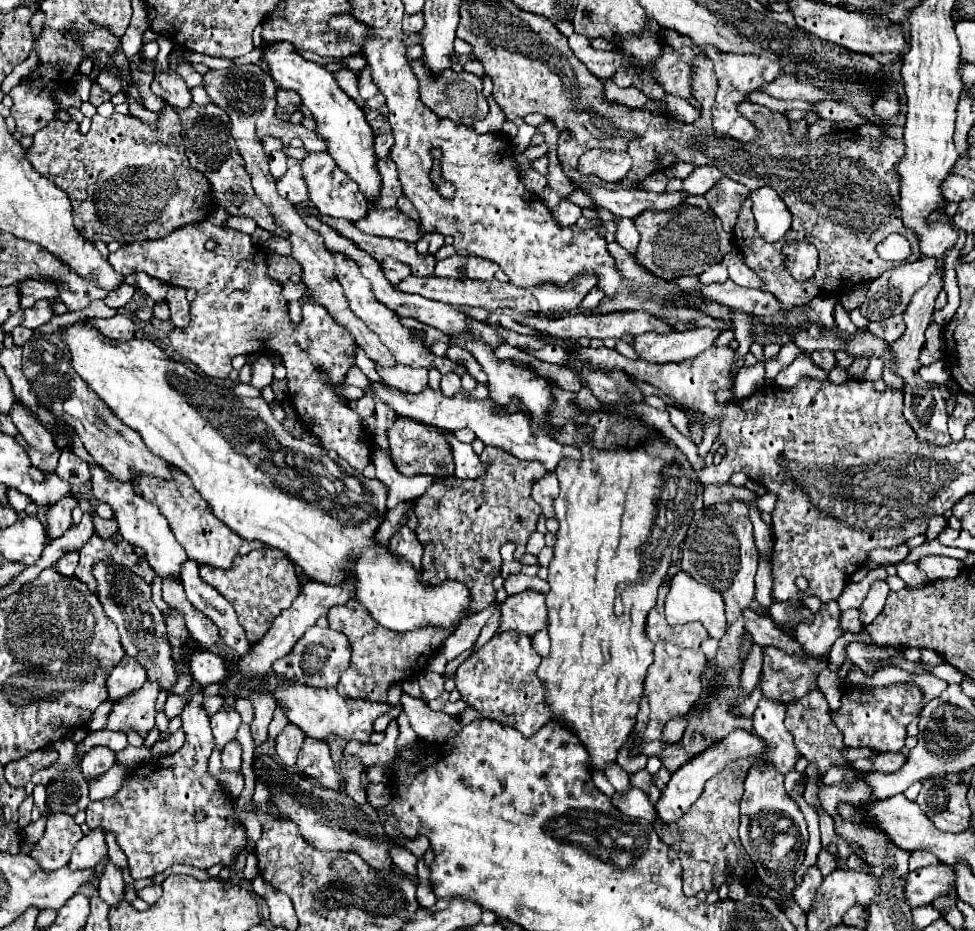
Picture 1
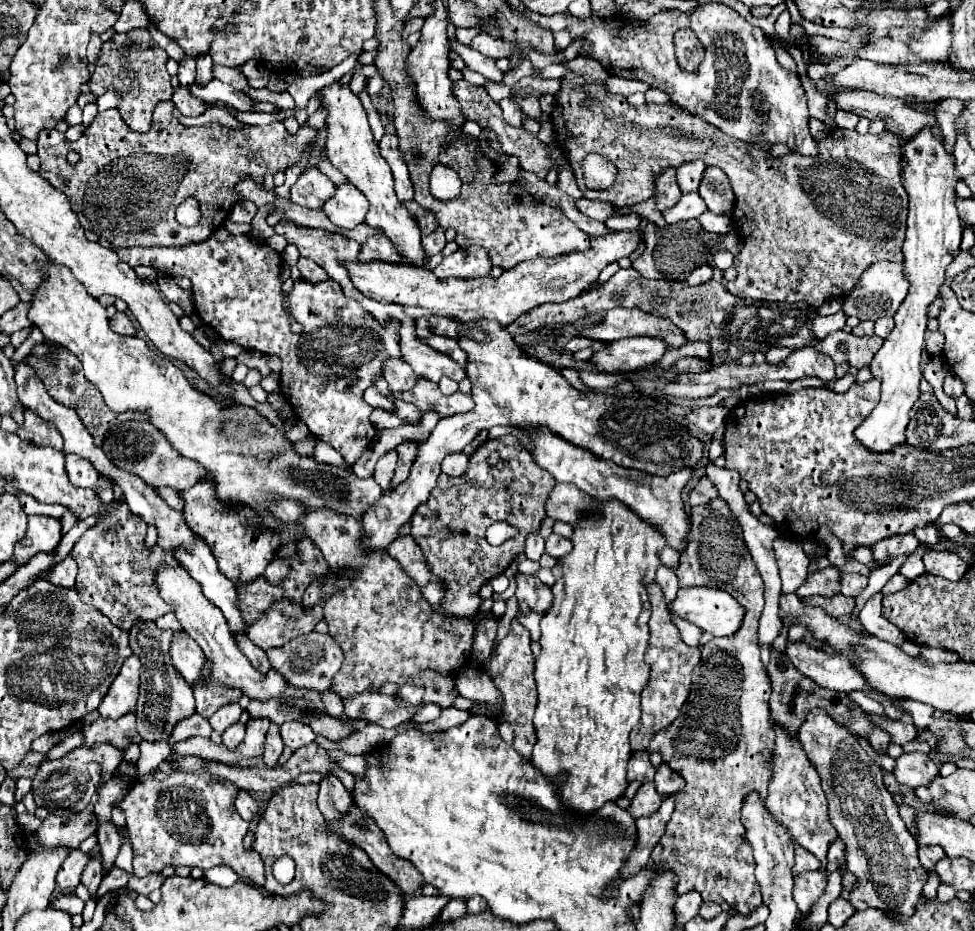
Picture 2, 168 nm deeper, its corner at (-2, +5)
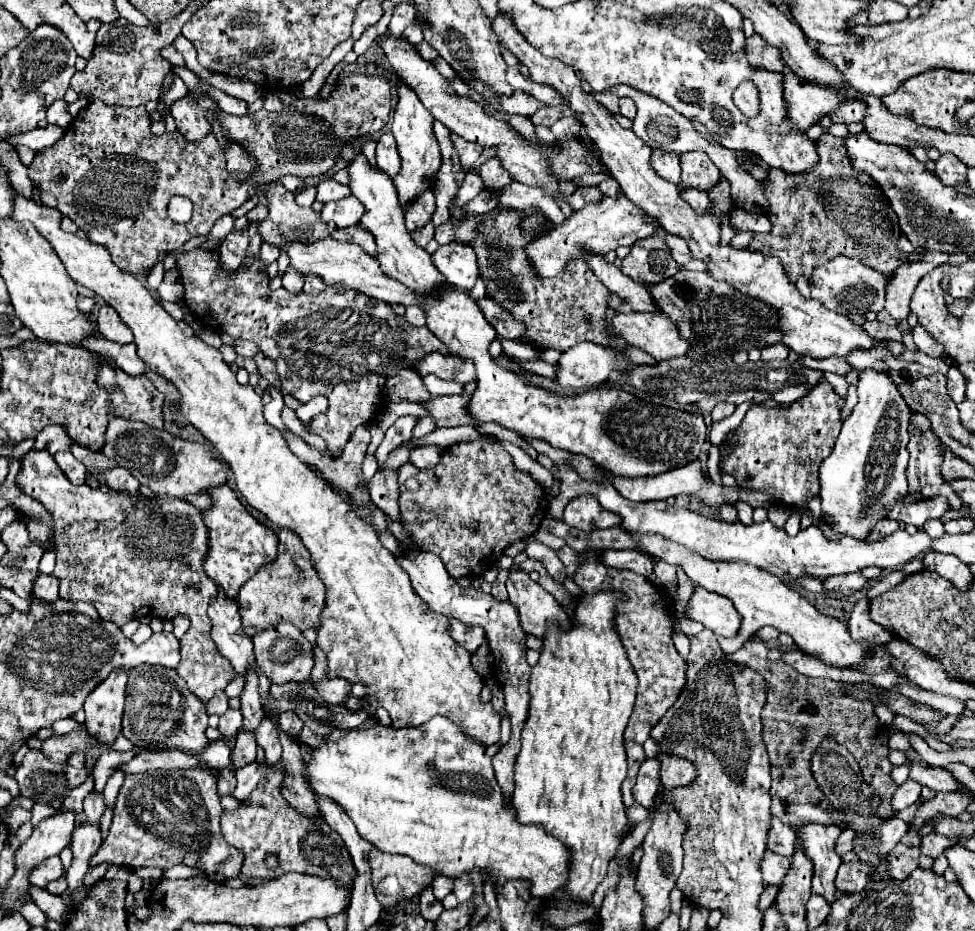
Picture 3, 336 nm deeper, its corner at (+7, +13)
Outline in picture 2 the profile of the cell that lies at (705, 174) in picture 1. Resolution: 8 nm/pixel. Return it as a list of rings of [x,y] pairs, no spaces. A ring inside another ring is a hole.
[[[690,161],[690,163],[682,163],[680,167],[676,167],[676,177],[678,177],[678,185],[682,193],[698,191],[698,185],[702,181],[702,171],[706,171],[704,161]]]

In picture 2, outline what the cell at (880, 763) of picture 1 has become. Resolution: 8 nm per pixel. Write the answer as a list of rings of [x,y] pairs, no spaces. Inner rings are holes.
[[[916,751],[916,753],[902,753],[896,759],[896,767],[892,773],[902,785],[908,785],[908,787],[924,785],[926,787],[930,779],[938,775],[938,767],[930,759],[930,755]]]

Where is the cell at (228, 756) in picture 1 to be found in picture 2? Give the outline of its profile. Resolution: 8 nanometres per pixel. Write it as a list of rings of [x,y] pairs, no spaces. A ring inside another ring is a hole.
[[[234,723],[234,725],[230,725],[230,729],[226,729],[224,733],[222,733],[222,743],[232,751],[232,749],[236,749],[240,743],[242,743],[242,739],[244,739],[244,725],[242,723]]]

